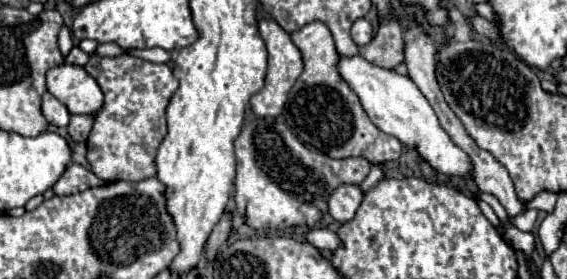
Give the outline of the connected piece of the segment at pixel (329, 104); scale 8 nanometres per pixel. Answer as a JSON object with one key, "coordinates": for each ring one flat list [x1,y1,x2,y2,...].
{"coordinates":[[311,22,291,34,293,44,303,56,303,72,293,86,287,106,285,122,299,136,305,146,313,146,329,158,349,158,361,156,371,164,381,164,397,160,401,154,401,142,395,136,381,132,361,108,355,92,337,76,337,50,329,28,323,22]]}

